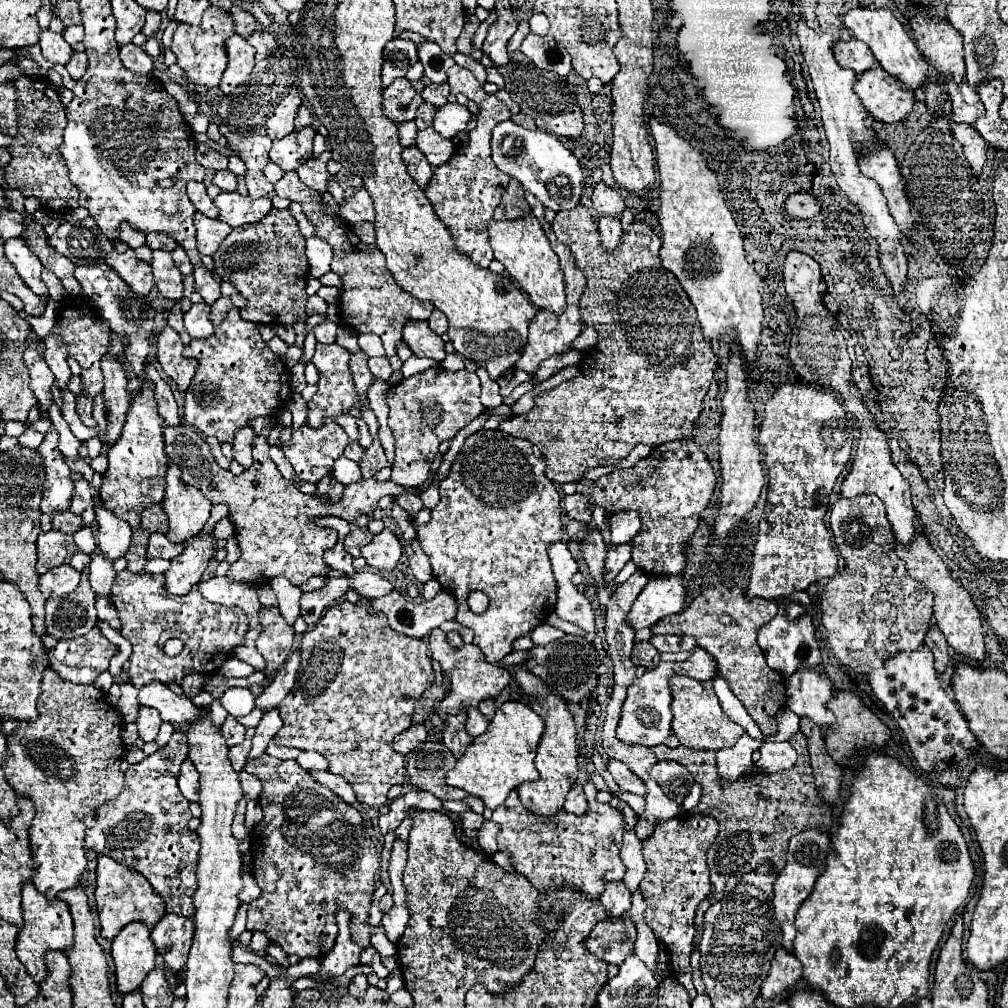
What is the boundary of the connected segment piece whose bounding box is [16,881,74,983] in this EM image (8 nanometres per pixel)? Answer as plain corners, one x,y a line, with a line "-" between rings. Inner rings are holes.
26,881
22,885
22,929
18,931
16,937
16,955
22,961
22,965
26,967
28,975
34,981
42,981
46,977
46,967
44,967
44,953
48,949
56,949
56,951
66,951
72,945
72,935
74,935
74,925
72,925
72,915
70,909
64,901
60,899
46,899
44,895
38,895
36,887
32,881

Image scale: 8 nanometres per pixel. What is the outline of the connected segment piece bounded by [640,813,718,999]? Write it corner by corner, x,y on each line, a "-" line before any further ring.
696,813
658,823
654,833
644,841
644,861
648,867
640,883
644,901
648,905
644,919
652,927
654,935
662,939
670,951
672,975
686,987
690,999
696,997
696,989
692,985
692,969
688,963
694,941
694,913
700,901
710,895
706,851
714,843
716,835
718,821
712,815

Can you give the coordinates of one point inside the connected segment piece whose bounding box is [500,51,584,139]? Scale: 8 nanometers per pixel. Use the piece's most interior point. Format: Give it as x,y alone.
539,93

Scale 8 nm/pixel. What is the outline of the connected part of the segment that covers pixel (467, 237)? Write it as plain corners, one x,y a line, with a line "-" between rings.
454,65
448,71
448,85
450,91
454,95
464,93
468,99
472,99
474,103
480,105
480,113
476,115
476,129
468,133
468,141
456,147
456,153
440,167
434,169
434,175
430,179
430,187
426,191
436,215
440,217
440,221
450,229
454,243
460,251
464,251
474,263
478,263
480,267
488,267
490,261
494,259
492,255
492,247
488,243
488,221
492,219
494,209
498,207
502,193
508,187
510,177
502,171
498,171
498,167
494,167
494,161
490,157
490,135
492,129
500,123
512,117
510,109
498,101
494,95
488,95
482,89
482,83
476,81
476,77
460,67

